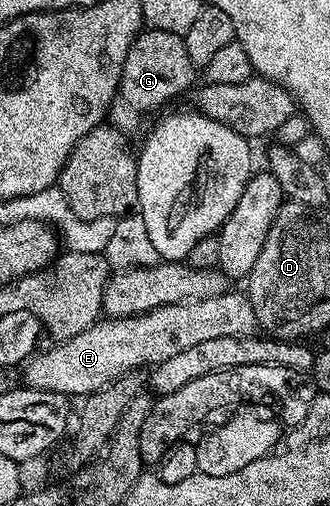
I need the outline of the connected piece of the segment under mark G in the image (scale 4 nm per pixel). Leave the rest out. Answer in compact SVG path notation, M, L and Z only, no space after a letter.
M147 28L129 48L129 56L125 56L118 97L124 98L135 110L155 110L187 89L190 91L196 85L195 74L197 67L189 60L189 48L185 48L182 34Z

